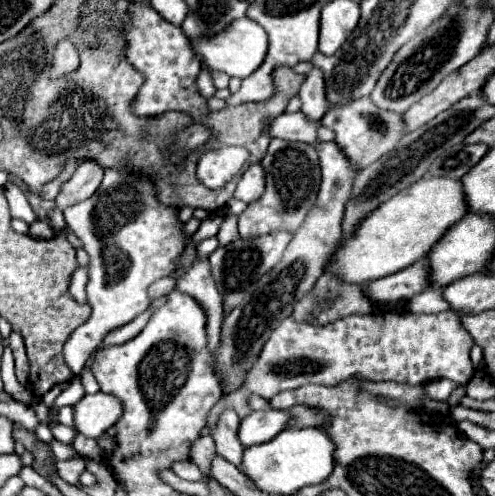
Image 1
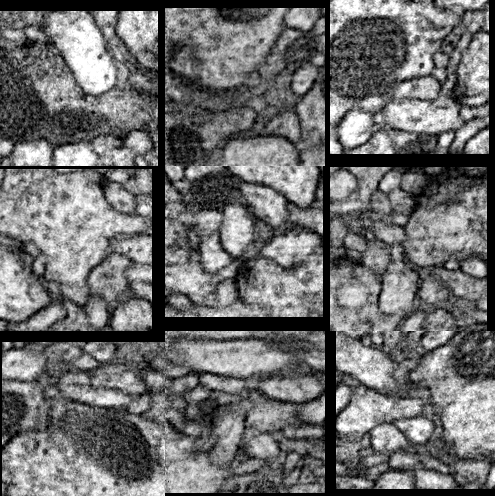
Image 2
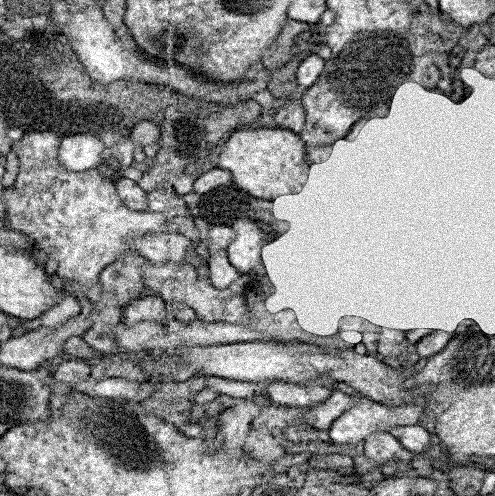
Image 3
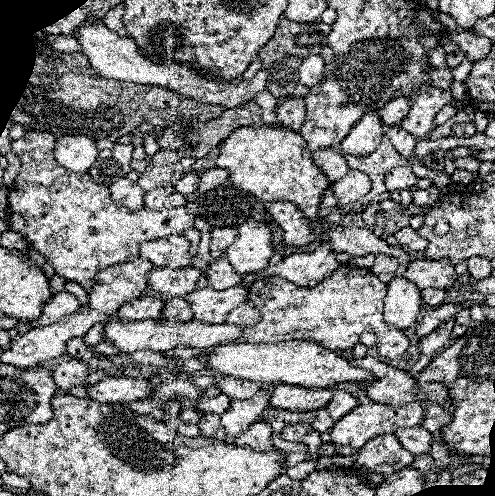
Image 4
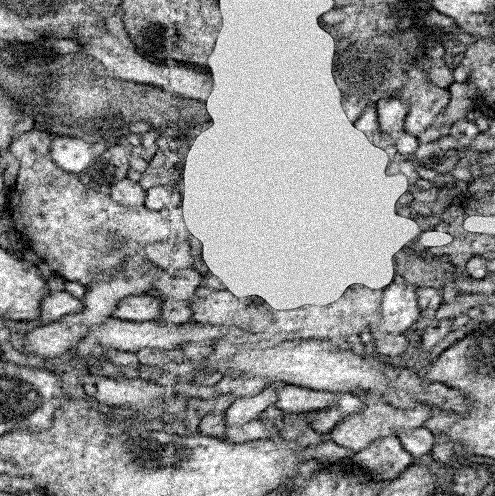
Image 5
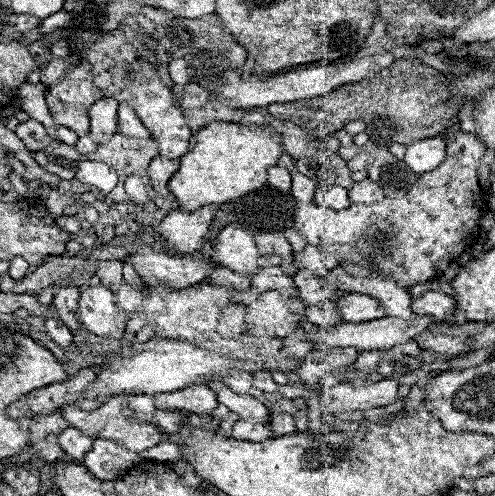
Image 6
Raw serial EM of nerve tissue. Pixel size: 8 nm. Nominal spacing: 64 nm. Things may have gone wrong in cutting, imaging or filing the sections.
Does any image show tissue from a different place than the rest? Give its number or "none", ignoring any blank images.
1

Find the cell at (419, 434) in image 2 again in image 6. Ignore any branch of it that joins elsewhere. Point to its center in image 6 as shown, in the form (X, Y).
(75, 445)

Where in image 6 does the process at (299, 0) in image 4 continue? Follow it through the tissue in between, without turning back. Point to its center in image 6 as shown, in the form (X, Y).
(200, 0)

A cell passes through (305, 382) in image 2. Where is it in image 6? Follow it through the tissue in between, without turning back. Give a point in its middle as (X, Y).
(195, 398)

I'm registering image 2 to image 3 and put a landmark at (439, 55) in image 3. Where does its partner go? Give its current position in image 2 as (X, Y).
(432, 43)

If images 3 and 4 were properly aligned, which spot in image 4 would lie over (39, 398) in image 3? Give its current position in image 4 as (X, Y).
(39, 398)

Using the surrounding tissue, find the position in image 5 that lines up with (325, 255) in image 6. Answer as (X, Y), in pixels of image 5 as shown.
(169, 255)

